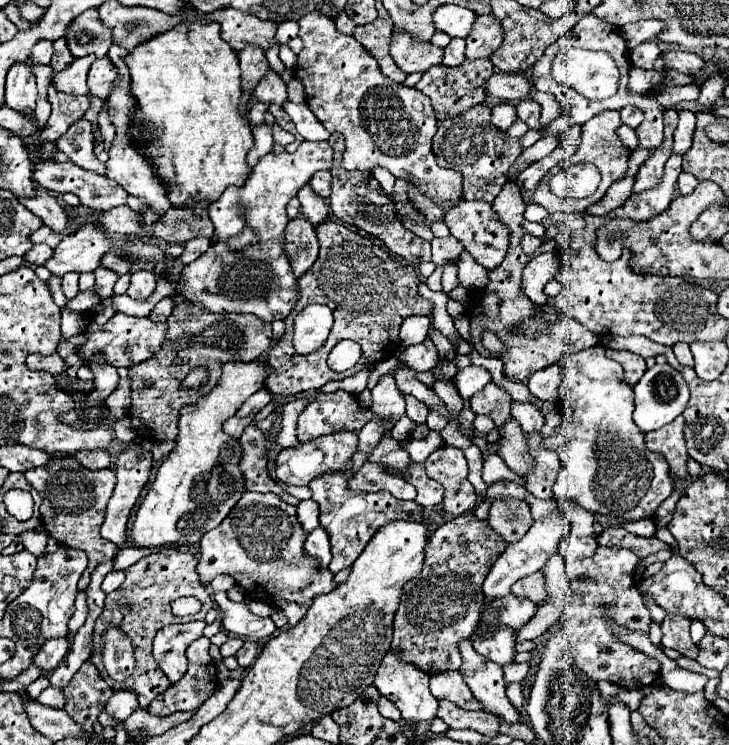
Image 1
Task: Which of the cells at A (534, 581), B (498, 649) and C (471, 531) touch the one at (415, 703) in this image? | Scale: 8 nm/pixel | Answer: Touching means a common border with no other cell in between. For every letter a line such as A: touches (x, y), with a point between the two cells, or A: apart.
A: apart
B: apart
C: touches (409, 663)

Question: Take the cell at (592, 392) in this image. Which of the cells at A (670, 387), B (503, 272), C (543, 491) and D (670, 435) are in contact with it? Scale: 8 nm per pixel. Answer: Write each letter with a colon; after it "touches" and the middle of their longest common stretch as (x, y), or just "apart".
A: touches (633, 412)
B: touches (578, 351)
C: touches (556, 458)
D: touches (661, 455)

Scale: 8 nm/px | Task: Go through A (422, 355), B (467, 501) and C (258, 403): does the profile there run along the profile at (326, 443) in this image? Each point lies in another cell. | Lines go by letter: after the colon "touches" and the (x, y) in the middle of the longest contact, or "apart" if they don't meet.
A: apart
B: apart
C: apart

